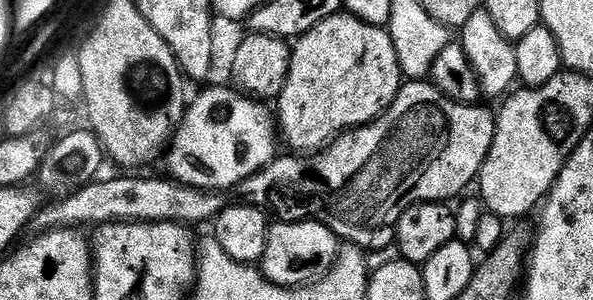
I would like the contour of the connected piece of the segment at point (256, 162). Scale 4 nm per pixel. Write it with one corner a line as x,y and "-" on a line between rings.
228,85
209,86
207,90
202,92
193,103
191,100
187,104
184,119
173,136
166,153
166,160
168,159
168,167
172,170
170,175
175,182
185,183
188,187
231,189
261,167
268,166
277,151
275,145
272,144
268,119
264,116
263,109
255,107
260,105

